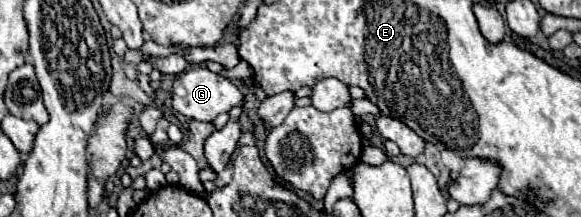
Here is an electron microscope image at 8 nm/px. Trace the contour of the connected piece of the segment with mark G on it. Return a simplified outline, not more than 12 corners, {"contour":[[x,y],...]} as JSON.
{"contour":[[203,65],[173,81],[173,111],[211,123],[245,105],[227,77]]}

